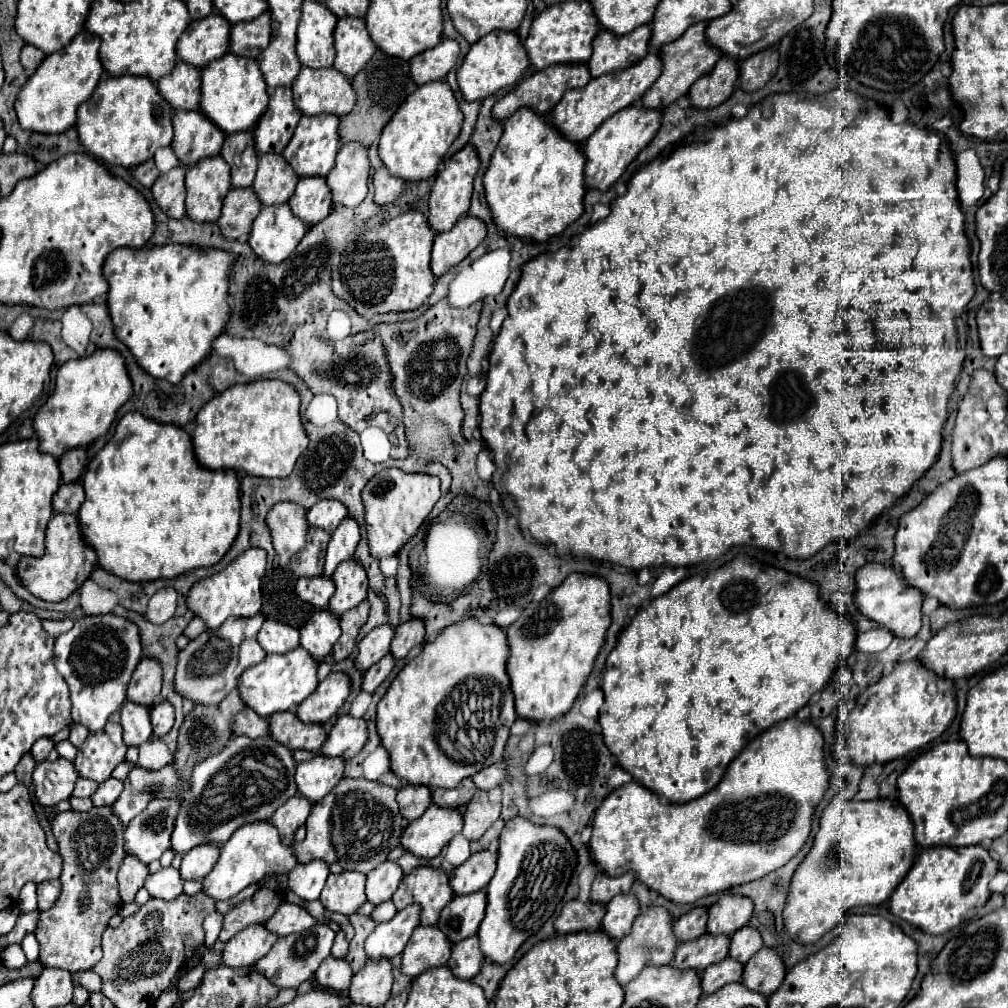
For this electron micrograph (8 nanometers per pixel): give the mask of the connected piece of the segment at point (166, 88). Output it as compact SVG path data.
M178 62L168 76L158 80L158 90L174 110L198 110L200 70Z

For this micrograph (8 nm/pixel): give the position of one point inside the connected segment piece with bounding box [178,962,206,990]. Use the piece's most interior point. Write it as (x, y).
(192, 979)

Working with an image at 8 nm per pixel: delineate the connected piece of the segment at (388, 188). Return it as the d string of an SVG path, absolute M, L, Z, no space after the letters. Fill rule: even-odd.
M378 168L374 172L372 184L374 184L374 202L378 206L392 204L402 194L402 186L404 186L404 182L394 178L394 176L390 176L386 168Z

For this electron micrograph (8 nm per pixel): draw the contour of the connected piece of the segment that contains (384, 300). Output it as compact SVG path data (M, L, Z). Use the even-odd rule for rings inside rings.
M404 212L376 228L364 230L358 240L354 240L354 252L352 246L346 248L342 254L340 266L332 272L332 292L336 298L344 300L350 304L362 318L372 320L378 314L386 312L408 312L420 308L428 296L432 294L434 286L434 274L430 270L430 250L432 250L432 240L436 232L428 226L426 216L422 212Z

